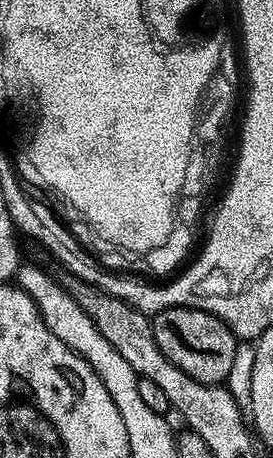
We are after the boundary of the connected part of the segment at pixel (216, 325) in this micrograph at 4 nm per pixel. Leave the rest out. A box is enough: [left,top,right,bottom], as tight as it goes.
[152,309,239,383]

